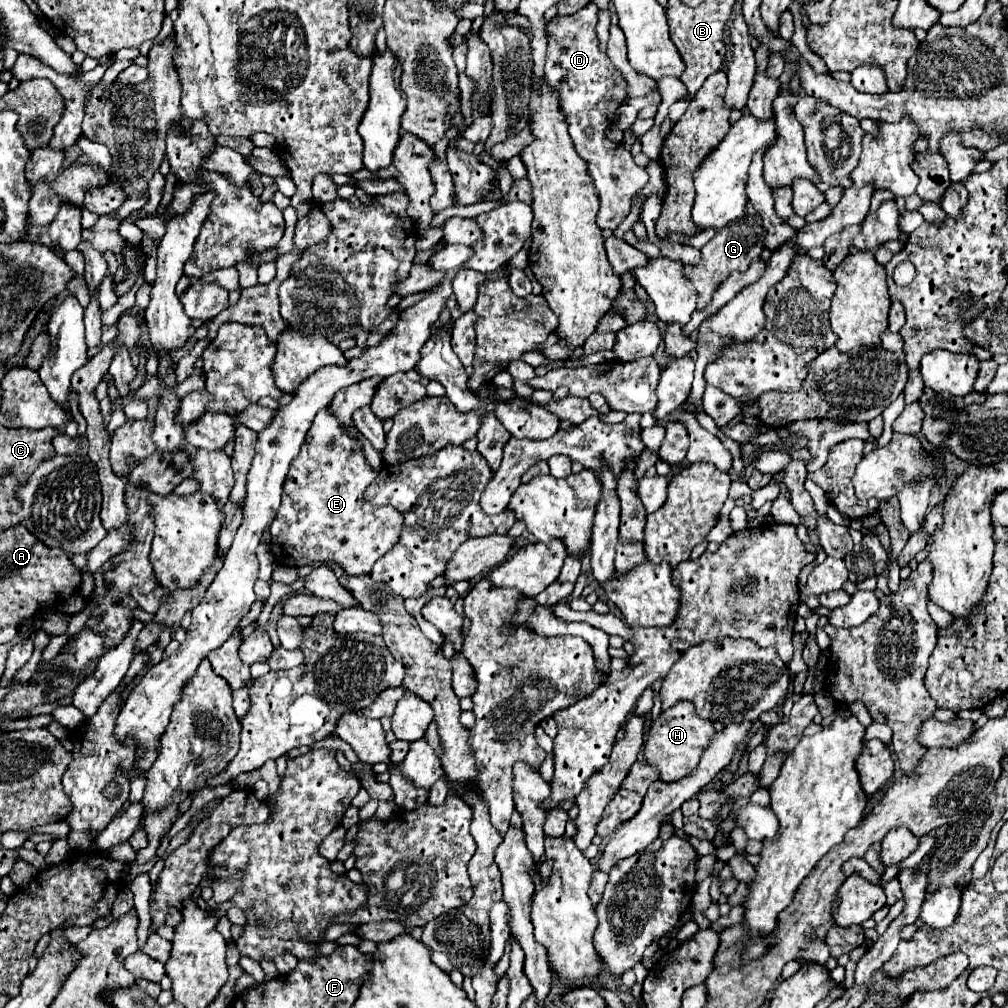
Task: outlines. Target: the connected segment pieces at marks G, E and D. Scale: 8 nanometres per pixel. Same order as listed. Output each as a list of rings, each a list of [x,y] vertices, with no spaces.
[[[741,216],[741,220],[733,220],[733,224],[725,226],[721,232],[715,234],[715,238],[711,242],[707,242],[701,248],[701,262],[697,266],[685,266],[683,272],[685,276],[693,282],[693,286],[697,288],[697,310],[705,308],[705,304],[709,304],[709,300],[713,298],[713,292],[717,292],[717,288],[729,278],[729,274],[733,270],[745,272],[745,268],[749,268],[749,264],[753,260],[757,260],[765,248],[763,244],[763,236],[765,236],[765,228],[761,226],[761,220],[757,216]]]
[[[323,408],[305,438],[305,444],[301,446],[299,456],[293,460],[283,496],[281,496],[281,508],[271,524],[271,552],[281,566],[307,566],[315,562],[337,562],[343,566],[347,574],[369,574],[373,564],[397,544],[397,538],[401,536],[401,524],[403,516],[393,506],[373,506],[365,502],[363,494],[365,488],[377,478],[377,474],[365,464],[361,444],[351,438],[345,428],[339,424],[339,420]]]
[[[587,4],[585,10],[579,10],[569,18],[551,20],[545,80],[549,86],[555,86],[559,94],[559,108],[569,124],[571,140],[575,142],[579,156],[587,162],[587,172],[599,194],[601,210],[597,214],[597,224],[603,230],[615,230],[631,212],[631,198],[647,184],[647,172],[635,164],[631,152],[605,136],[607,126],[615,116],[615,102],[623,102],[627,98],[627,84],[621,72],[599,50],[595,34],[597,14],[599,8],[595,4]]]

